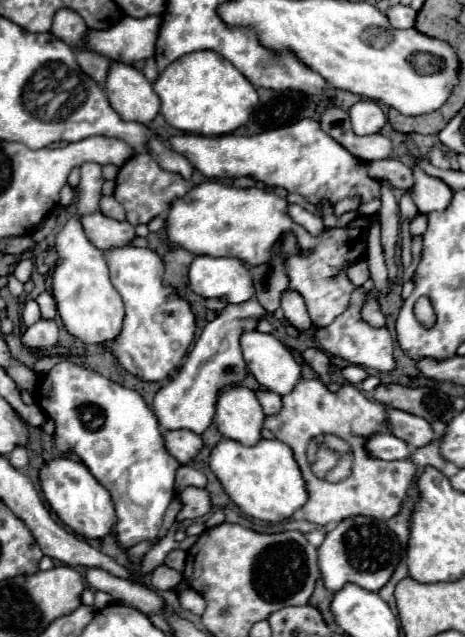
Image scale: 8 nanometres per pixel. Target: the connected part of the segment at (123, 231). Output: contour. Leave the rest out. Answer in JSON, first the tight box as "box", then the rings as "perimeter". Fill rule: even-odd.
{"box":[80,210,136,252],"perimeter":[[[100,210],[94,214],[82,216],[80,222],[84,226],[88,240],[102,252],[106,252],[112,246],[126,246],[136,236],[132,224],[128,224],[126,220],[124,222],[112,220],[104,216]]]}

